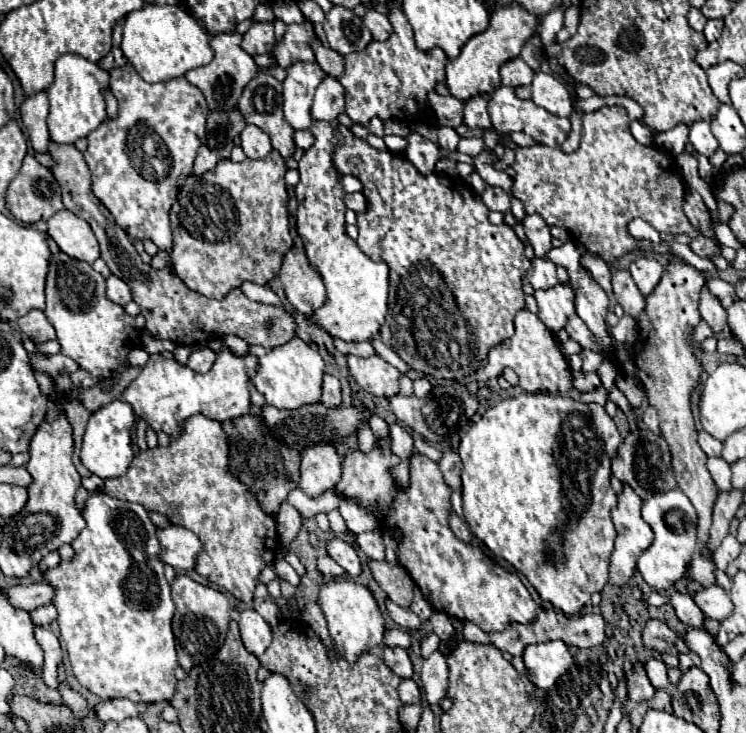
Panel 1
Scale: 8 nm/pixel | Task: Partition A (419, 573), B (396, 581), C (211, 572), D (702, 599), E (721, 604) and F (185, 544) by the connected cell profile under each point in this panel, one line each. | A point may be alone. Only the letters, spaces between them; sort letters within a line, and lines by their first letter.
A
B
C
D E
F

